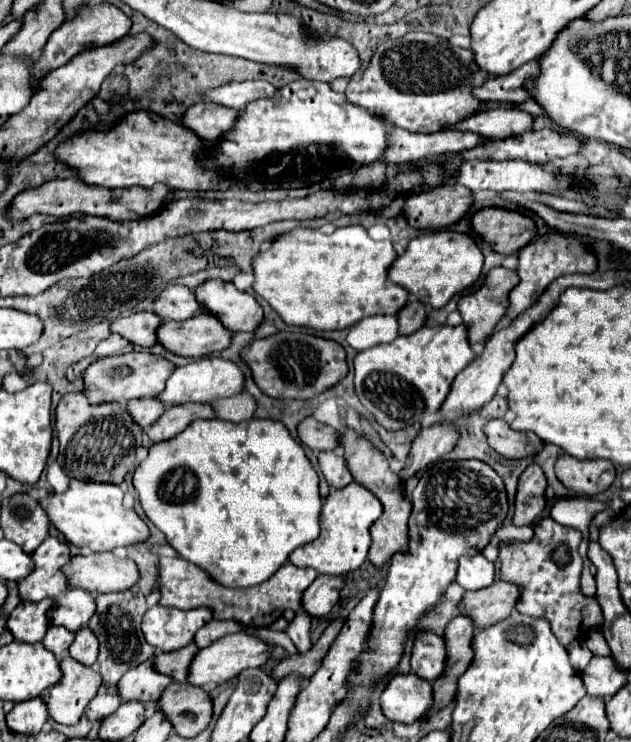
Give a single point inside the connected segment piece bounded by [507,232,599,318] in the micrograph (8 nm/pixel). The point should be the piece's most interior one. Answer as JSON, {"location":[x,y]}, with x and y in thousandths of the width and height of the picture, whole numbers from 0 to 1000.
{"location":[875,344]}

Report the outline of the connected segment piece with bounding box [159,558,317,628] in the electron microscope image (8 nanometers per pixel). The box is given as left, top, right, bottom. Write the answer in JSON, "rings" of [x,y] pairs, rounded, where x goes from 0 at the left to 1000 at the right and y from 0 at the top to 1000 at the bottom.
{"rings":[[[255,752],[252,757],[252,774],[255,774],[255,814],[258,817],[277,817],[284,822],[303,822],[315,817],[331,817],[341,825],[344,836],[376,836],[385,844],[395,846],[423,846],[439,833],[448,830],[455,819],[474,825],[477,822],[477,806],[480,798],[493,790],[493,784],[502,779],[499,765],[468,765],[461,757],[452,757],[426,782],[414,784],[410,790],[395,792],[360,792],[322,771],[322,765],[290,755],[290,752]]]}

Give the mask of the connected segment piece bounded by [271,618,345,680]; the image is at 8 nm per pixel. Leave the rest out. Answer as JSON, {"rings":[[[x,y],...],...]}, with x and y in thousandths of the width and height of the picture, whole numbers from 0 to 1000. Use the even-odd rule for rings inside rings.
{"rings":[[[547,833],[528,836],[518,844],[518,849],[509,854],[509,860],[496,868],[496,873],[490,879],[474,881],[474,884],[458,884],[445,895],[439,895],[439,900],[429,906],[429,911],[436,916],[442,916],[442,914],[452,914],[458,908],[474,908],[483,916],[490,916],[506,903],[506,895],[509,895],[515,879],[525,873],[525,868],[531,865],[531,860],[537,857],[537,849],[544,846],[544,841],[547,841]]]}

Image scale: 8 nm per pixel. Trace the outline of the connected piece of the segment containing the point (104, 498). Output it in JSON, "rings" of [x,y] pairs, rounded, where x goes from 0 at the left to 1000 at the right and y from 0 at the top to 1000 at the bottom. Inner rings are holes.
{"rings":[[[113,647],[106,663],[65,674],[65,682],[78,693],[81,706],[87,706],[113,733],[144,744],[176,744],[189,736],[230,730],[239,722],[233,706],[217,695],[217,690],[195,682],[195,660],[182,652]]]}

